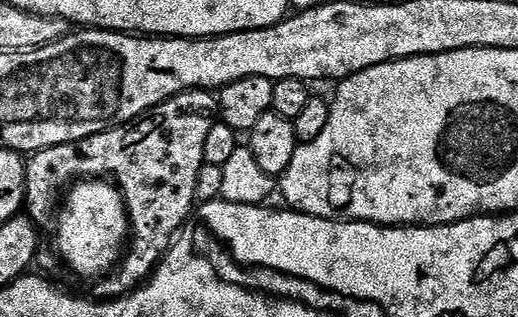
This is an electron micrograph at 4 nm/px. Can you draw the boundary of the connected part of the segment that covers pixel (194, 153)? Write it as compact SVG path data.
M191 89L168 98L166 102L150 110L149 113L143 113L137 121L113 129L105 129L102 133L79 141L60 143L56 147L48 147L29 154L25 158L25 212L35 225L45 227L49 221L51 224L55 220L60 208L60 198L67 187L75 184L79 179L105 177L113 179L122 190L123 199L126 200L126 214L130 216L130 237L132 245L138 248L130 257L130 265L134 269L148 268L149 270L151 268L150 249L159 249L159 251L169 249L174 244L182 226L195 212L197 177L204 164L204 139L208 139L208 131L212 131L212 127L216 124L218 112L218 102L213 92L205 89Z

